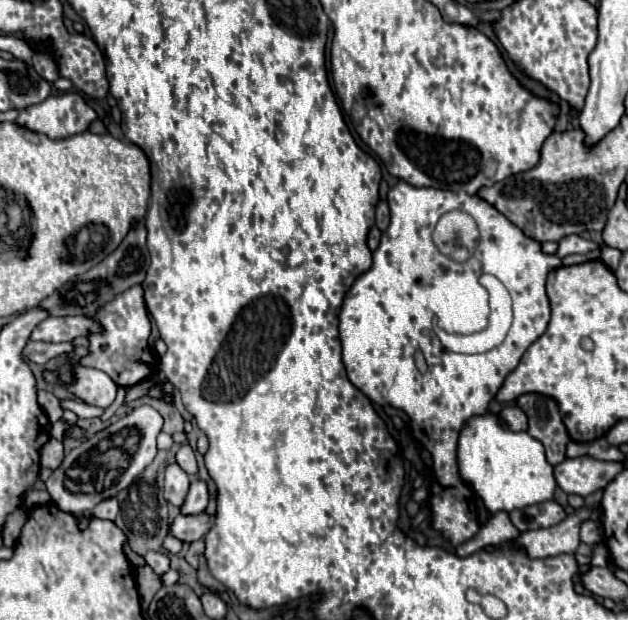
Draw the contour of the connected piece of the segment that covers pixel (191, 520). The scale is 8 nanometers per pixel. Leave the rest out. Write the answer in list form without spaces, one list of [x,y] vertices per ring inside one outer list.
[[[198,513],[198,515],[178,515],[170,527],[170,533],[178,537],[184,543],[194,543],[198,539],[204,539],[204,535],[214,529],[216,515],[210,513]]]

